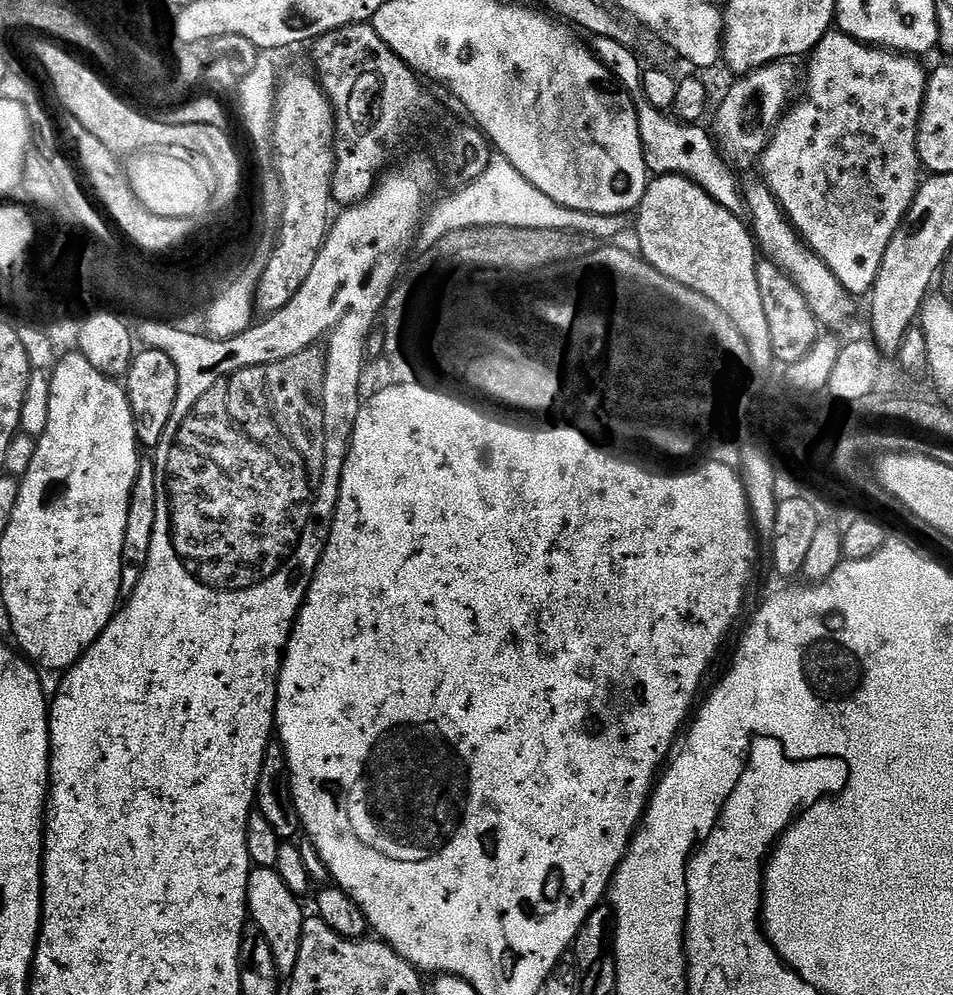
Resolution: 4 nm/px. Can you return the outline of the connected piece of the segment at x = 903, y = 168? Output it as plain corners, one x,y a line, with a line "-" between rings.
839,30
829,31
820,39
808,62
804,97
787,109
764,148
762,180
800,233
800,239
826,262
846,291
868,294
878,278
886,246
890,246
890,238
904,221
922,183
916,131
929,73
924,72
919,59
873,48

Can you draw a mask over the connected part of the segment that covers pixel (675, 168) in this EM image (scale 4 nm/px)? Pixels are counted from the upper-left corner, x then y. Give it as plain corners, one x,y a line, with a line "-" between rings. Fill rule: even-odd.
644,98
637,99
636,117
638,118
638,134
642,138
642,150
646,158
649,173
657,177
680,175
696,183
702,191
728,210
730,214
741,218
747,217
748,206
742,199
742,184
736,181
733,165
724,158
713,133
706,127
695,128
692,122
671,120
669,113
662,109
652,108

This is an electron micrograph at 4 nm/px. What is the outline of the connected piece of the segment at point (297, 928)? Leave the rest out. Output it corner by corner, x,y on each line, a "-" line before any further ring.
253,867
248,874
248,915
251,923
260,929
268,943
272,961
281,977
291,977
298,962
298,946
306,912
300,909
301,901
282,882
275,868

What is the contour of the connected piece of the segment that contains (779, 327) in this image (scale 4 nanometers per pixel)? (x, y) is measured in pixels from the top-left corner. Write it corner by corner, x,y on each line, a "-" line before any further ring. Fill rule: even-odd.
764,258
757,263
756,268
760,295
770,327
775,361
784,366
796,363
806,357
816,343
820,335
819,321
792,278
781,271
775,263

